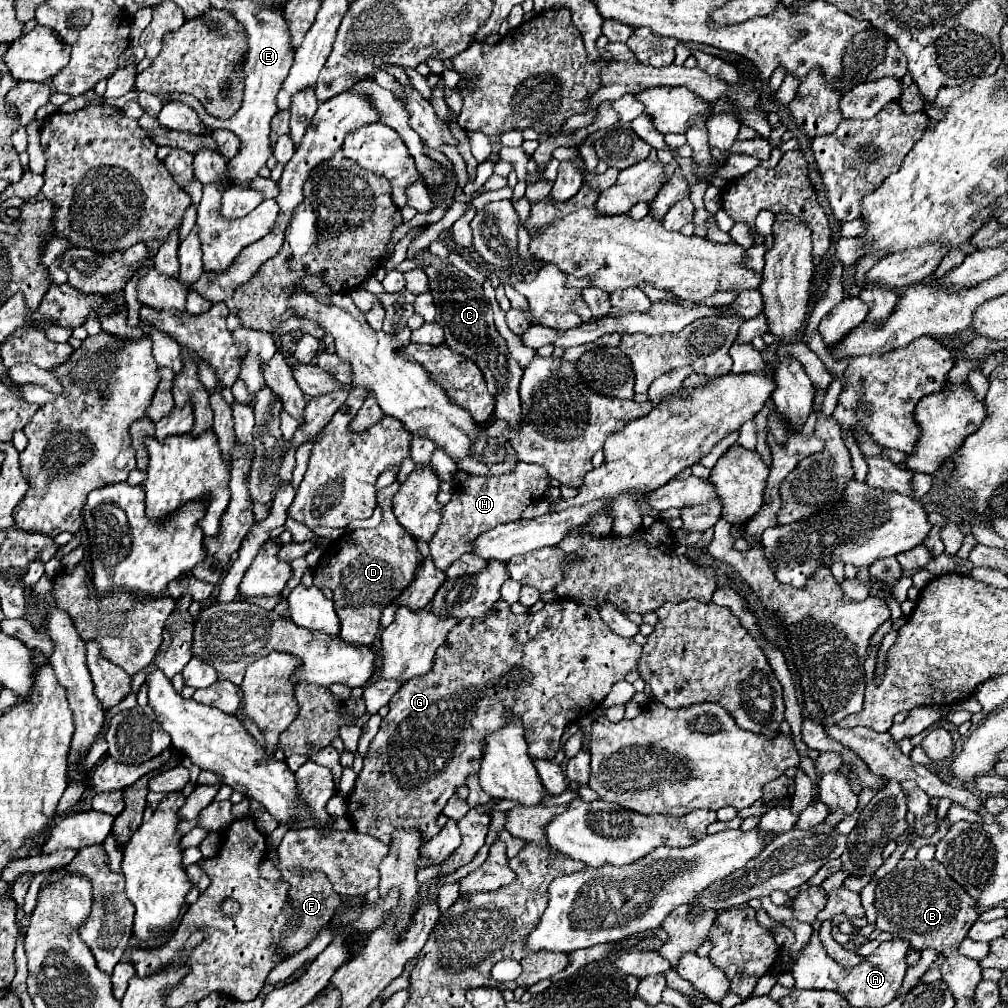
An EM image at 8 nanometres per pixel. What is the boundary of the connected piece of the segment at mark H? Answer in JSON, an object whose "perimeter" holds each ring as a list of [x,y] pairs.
{"perimeter":[[[518,462],[516,470],[502,476],[472,476],[466,484],[456,486],[452,500],[444,506],[442,522],[438,526],[438,532],[434,534],[430,542],[430,552],[434,566],[442,572],[448,570],[448,566],[458,560],[462,554],[470,550],[468,542],[480,536],[482,532],[492,530],[498,524],[508,524],[512,520],[518,520],[522,510],[534,502],[538,502],[544,492],[548,490],[546,470],[542,466]]]}

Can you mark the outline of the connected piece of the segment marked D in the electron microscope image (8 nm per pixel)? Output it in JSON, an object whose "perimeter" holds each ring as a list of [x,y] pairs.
{"perimeter":[[[398,482],[378,492],[382,522],[374,530],[346,532],[326,546],[318,566],[314,568],[314,584],[328,586],[334,592],[334,606],[340,618],[340,638],[352,644],[370,646],[378,634],[382,610],[392,604],[414,580],[422,566],[422,556],[416,550],[414,538],[398,524],[392,514],[392,498],[398,492]]]}

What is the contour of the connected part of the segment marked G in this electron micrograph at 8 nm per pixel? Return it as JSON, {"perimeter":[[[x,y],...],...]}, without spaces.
{"perimeter":[[[556,598],[554,602],[546,604],[542,610],[538,612],[524,612],[524,614],[514,614],[510,610],[510,606],[504,600],[498,600],[486,614],[484,622],[478,622],[474,618],[464,618],[460,620],[450,634],[446,636],[446,642],[436,650],[436,660],[434,666],[428,674],[414,678],[412,682],[406,682],[390,700],[390,712],[386,718],[382,718],[380,730],[374,736],[374,740],[370,742],[370,748],[364,756],[364,768],[358,772],[356,782],[352,792],[346,798],[346,816],[352,822],[352,828],[364,834],[374,834],[378,840],[382,840],[384,844],[392,842],[392,832],[394,830],[418,830],[422,834],[422,844],[426,844],[430,838],[434,838],[434,834],[440,830],[436,826],[436,818],[438,814],[444,810],[446,800],[450,800],[452,794],[458,792],[458,788],[466,786],[466,778],[470,778],[470,774],[478,774],[478,764],[482,762],[482,750],[484,750],[484,742],[490,734],[494,734],[496,730],[500,730],[502,726],[506,726],[506,722],[510,718],[520,718],[522,726],[526,728],[526,742],[528,742],[528,754],[530,758],[548,758],[552,760],[560,748],[560,738],[564,734],[564,728],[572,722],[572,720],[582,720],[588,710],[594,712],[606,698],[606,694],[612,690],[612,686],[618,680],[624,680],[626,674],[630,672],[638,672],[638,658],[642,656],[642,646],[636,644],[632,638],[624,638],[614,634],[604,620],[600,618],[598,610],[592,606],[582,606],[574,600],[564,600],[564,598]]]}

